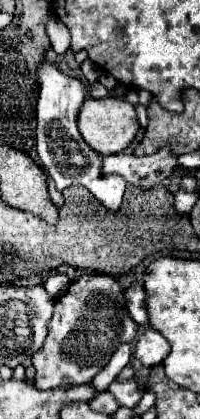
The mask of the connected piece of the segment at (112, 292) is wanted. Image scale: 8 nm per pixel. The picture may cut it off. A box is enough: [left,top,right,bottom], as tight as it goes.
[33,273,137,389]

